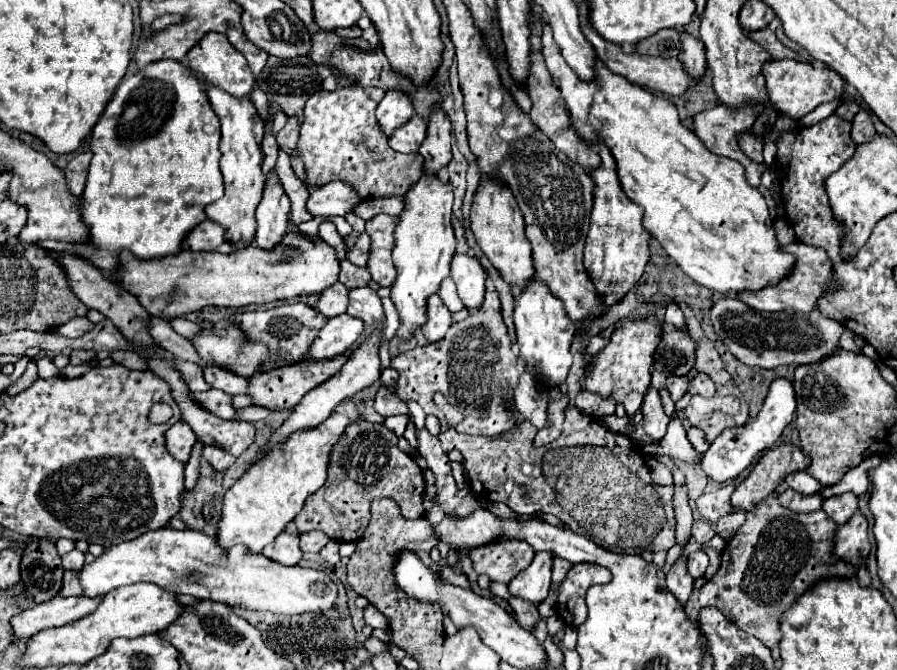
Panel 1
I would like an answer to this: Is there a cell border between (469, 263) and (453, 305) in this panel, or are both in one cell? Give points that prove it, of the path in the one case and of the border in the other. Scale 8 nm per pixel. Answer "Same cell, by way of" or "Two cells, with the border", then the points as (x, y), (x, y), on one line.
Two cells, with the border (450, 276), (453, 278), (453, 281), (455, 282), (459, 297), (461, 298), (464, 307)

